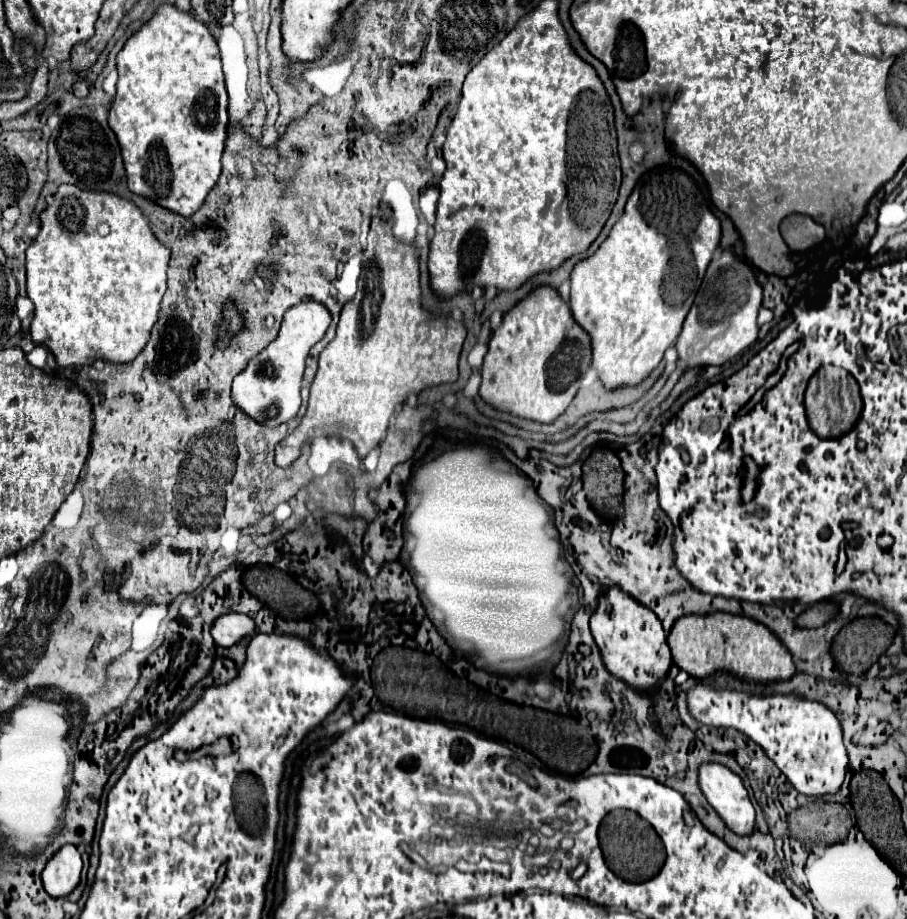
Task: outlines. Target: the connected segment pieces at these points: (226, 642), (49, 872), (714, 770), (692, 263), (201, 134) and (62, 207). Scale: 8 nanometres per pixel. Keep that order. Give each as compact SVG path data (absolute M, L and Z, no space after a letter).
M224 614L220 616L214 626L212 626L212 638L218 646L222 648L230 648L234 644L238 644L242 638L254 634L256 630L256 622L254 618L246 616L246 614Z
M66 844L62 850L46 864L42 872L44 890L52 898L66 898L80 882L82 872L82 858L76 846Z
M702 764L700 788L734 834L748 836L754 832L754 806L738 774L722 764Z
M654 168L636 184L622 218L614 224L604 244L590 258L574 266L570 276L572 318L576 318L576 324L590 334L592 366L606 390L638 386L660 364L666 348L676 342L720 240L720 222L710 212L708 202L708 196L700 192L684 172Z
M162 4L118 54L118 84L108 114L124 158L128 188L184 218L206 200L220 176L228 94L220 52L210 30L192 14Z
M62 184L58 188L58 192L54 194L52 204L40 214L40 222L42 222L40 234L30 244L30 248L26 250L26 272L28 272L26 274L26 280L28 280L26 286L28 286L28 298L34 302L34 318L30 324L30 336L32 336L34 344L46 346L54 354L56 364L62 368L88 366L94 360L108 360L114 364L132 362L140 354L140 350L148 344L150 330L158 320L160 302L162 302L162 296L166 292L166 268L168 268L168 260L170 260L170 250L156 240L156 236L150 230L148 218L142 214L140 208L136 208L130 200L124 200L124 198L110 194L110 192L86 192L86 190L80 190L78 186Z

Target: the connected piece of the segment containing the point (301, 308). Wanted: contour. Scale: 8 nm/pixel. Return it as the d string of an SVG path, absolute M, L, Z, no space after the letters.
M308 300L292 306L282 320L278 338L254 356L248 366L232 382L232 402L252 420L274 428L294 418L300 408L300 382L304 374L304 362L310 348L326 334L330 326L330 312L324 304Z

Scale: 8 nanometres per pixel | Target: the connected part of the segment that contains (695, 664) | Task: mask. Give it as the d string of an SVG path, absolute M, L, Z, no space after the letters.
M714 612L706 616L684 616L676 620L668 634L672 660L694 678L708 678L714 672L730 672L750 684L770 684L790 680L796 674L790 652L762 624L744 616Z

